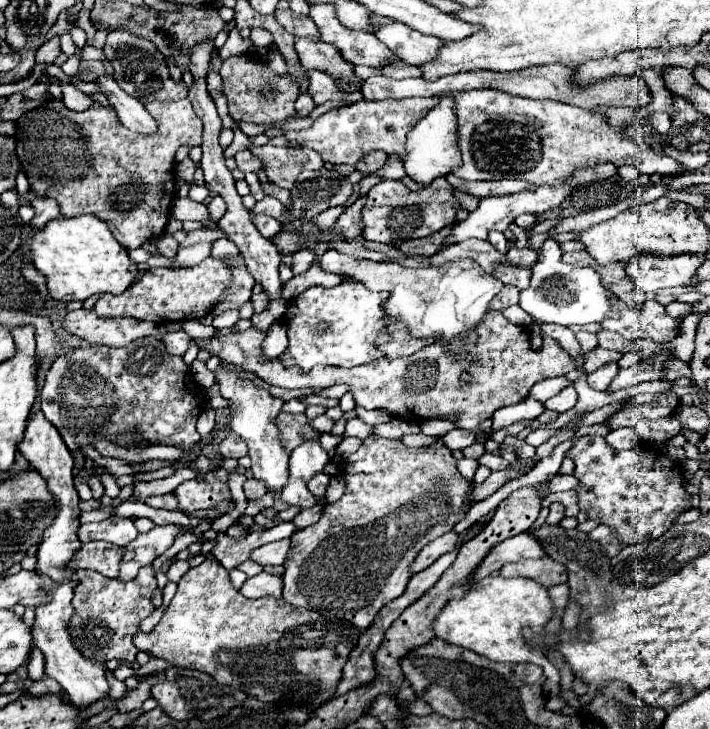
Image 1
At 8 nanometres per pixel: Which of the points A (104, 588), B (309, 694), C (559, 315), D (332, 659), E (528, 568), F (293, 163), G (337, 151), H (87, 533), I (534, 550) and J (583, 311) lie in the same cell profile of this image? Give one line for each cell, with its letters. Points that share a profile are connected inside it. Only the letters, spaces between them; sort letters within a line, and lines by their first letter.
A
B D
C J
E
F
G
H
I

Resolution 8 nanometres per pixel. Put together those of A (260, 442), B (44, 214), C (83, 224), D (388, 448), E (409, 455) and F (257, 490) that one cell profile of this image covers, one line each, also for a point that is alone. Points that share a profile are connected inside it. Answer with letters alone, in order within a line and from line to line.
A
B
C
D E
F

